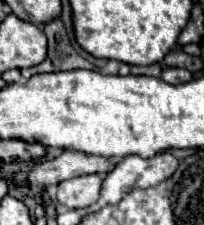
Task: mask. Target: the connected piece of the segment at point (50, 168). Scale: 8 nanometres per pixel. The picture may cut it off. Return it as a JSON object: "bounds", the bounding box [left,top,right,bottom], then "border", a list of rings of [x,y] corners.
{"bounds":[27,150,113,190],"border":[[[65,150],[61,156],[53,160],[35,164],[27,172],[27,186],[35,190],[43,190],[43,188],[53,188],[67,178],[93,174],[93,172],[109,172],[109,170],[113,170],[113,166],[103,156],[87,156],[83,152]]]}

